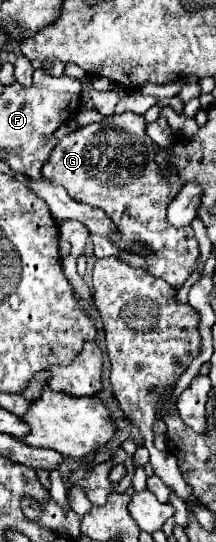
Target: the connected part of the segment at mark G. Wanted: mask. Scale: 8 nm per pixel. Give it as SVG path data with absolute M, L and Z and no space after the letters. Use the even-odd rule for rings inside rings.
M134 112L114 114L100 124L88 124L88 126L76 130L74 134L68 134L66 138L62 138L56 144L56 148L50 152L50 158L44 162L42 178L52 184L64 186L74 200L90 204L94 208L102 208L112 218L112 222L118 226L118 230L122 232L122 242L118 244L120 248L128 250L128 246L126 246L128 240L146 242L150 246L150 250L154 252L154 256L148 258L148 272L156 278L166 280L174 288L178 288L196 270L196 258L198 258L200 250L198 250L198 242L194 238L192 228L172 228L166 222L166 206L176 196L176 192L180 192L182 182L176 176L170 176L168 180L162 178L162 174L154 162L156 150L158 150L158 146L146 134L146 124L140 114L134 114Z

